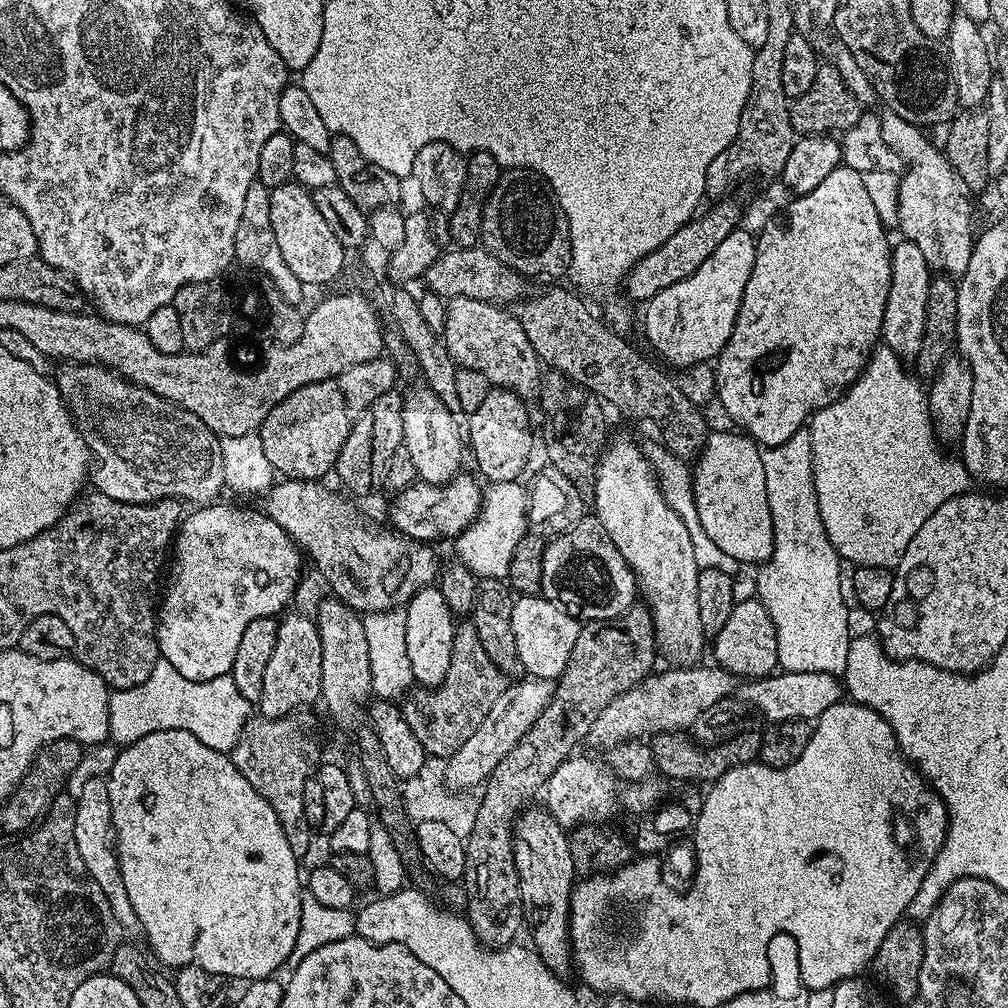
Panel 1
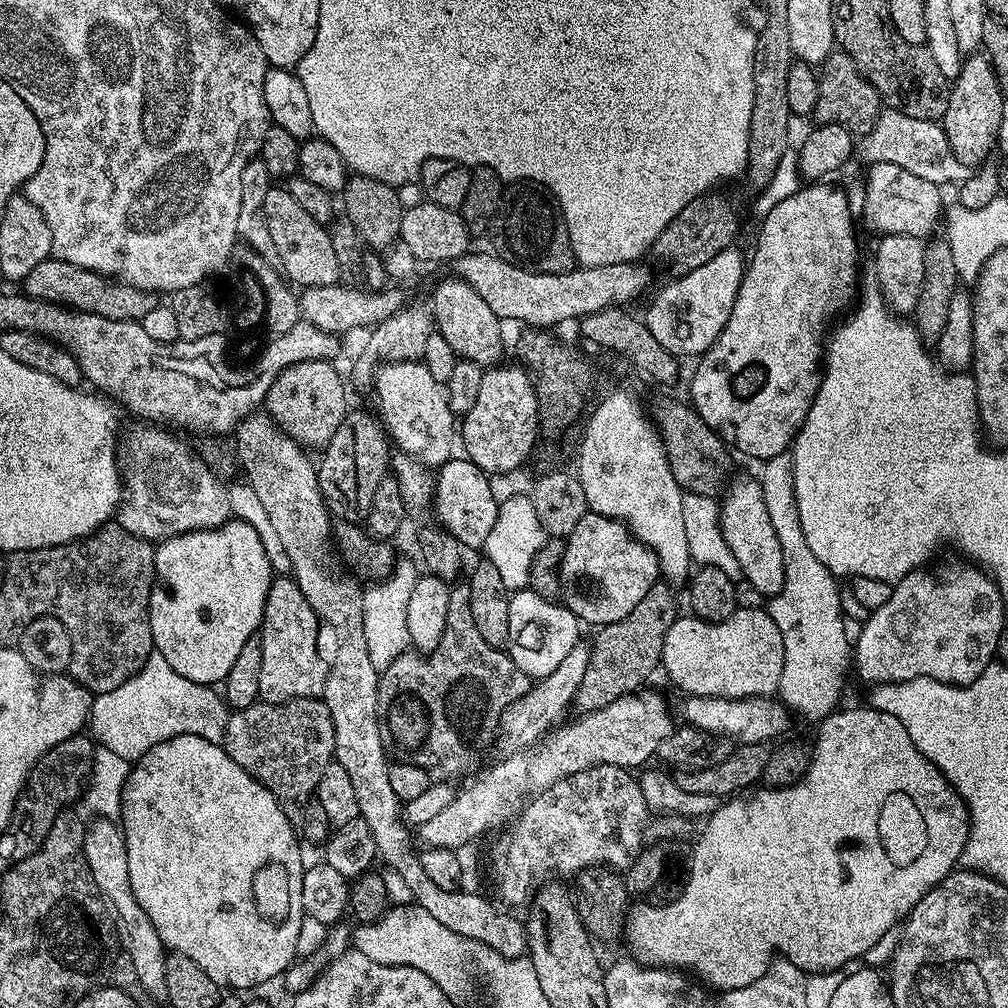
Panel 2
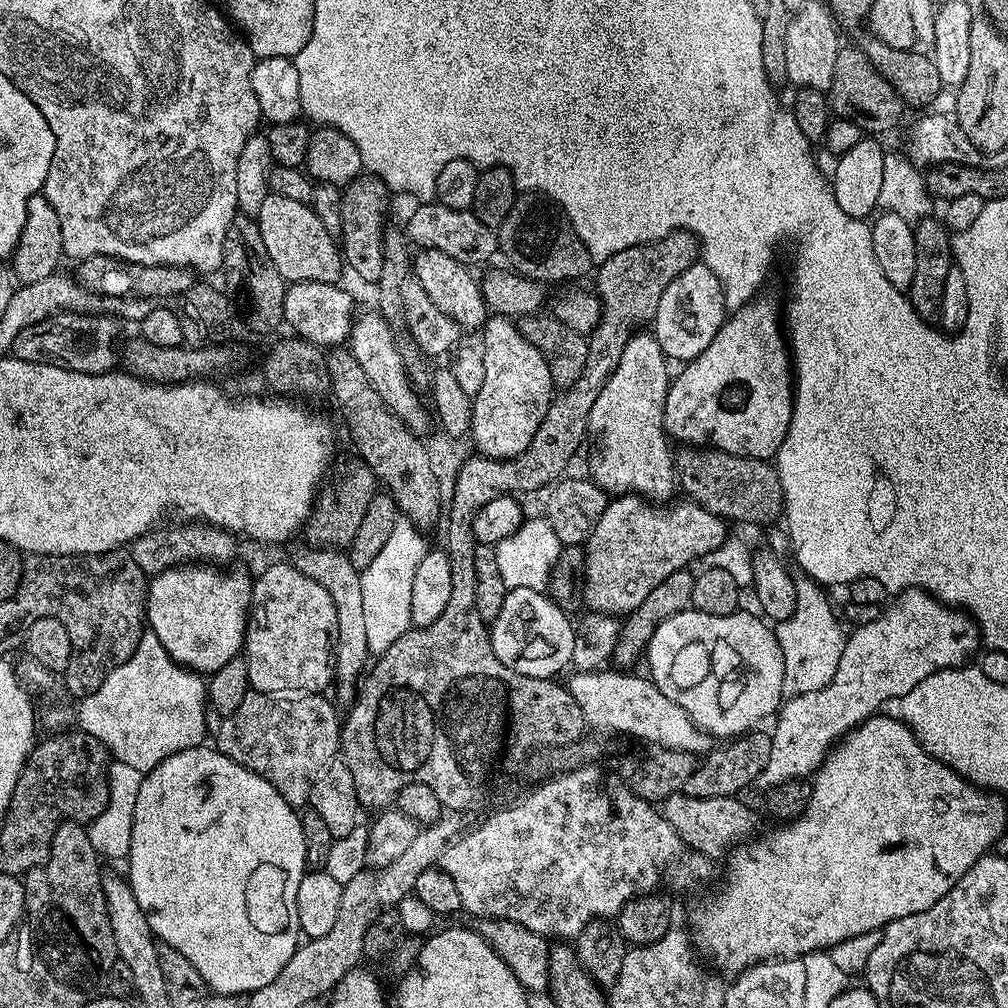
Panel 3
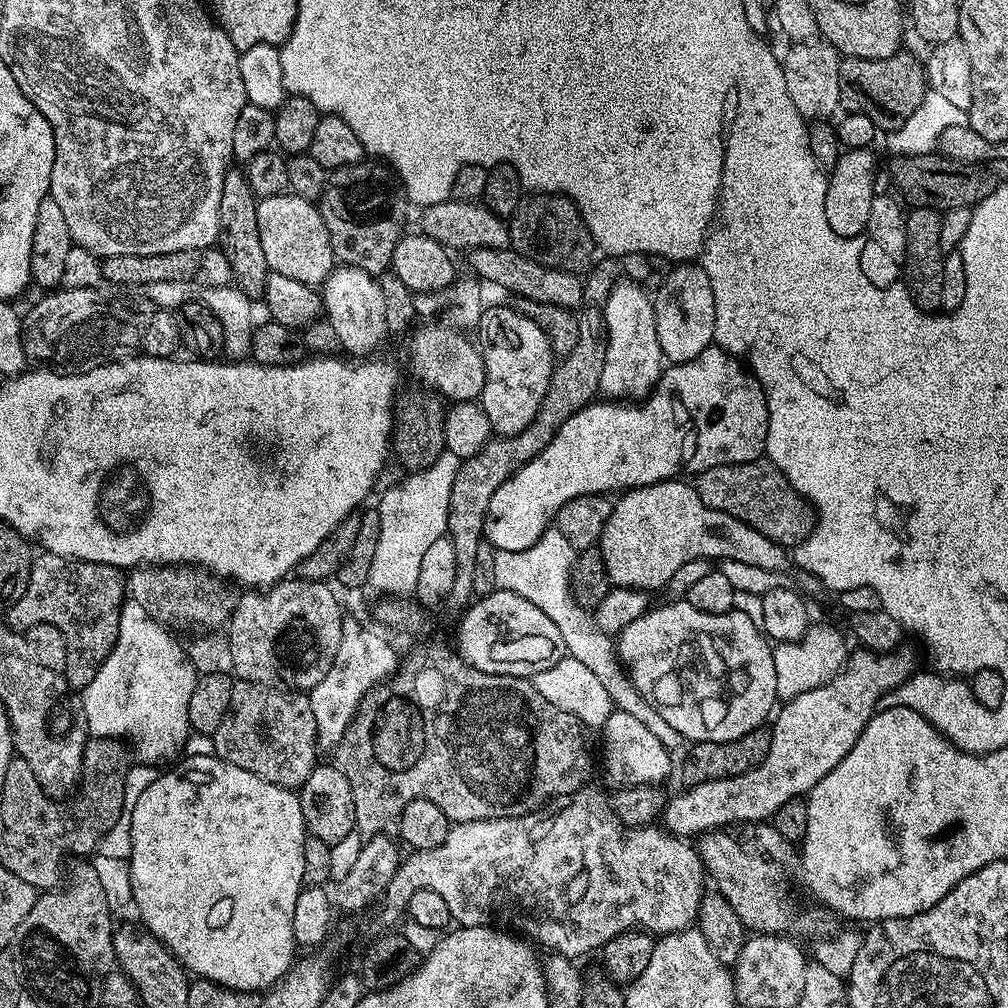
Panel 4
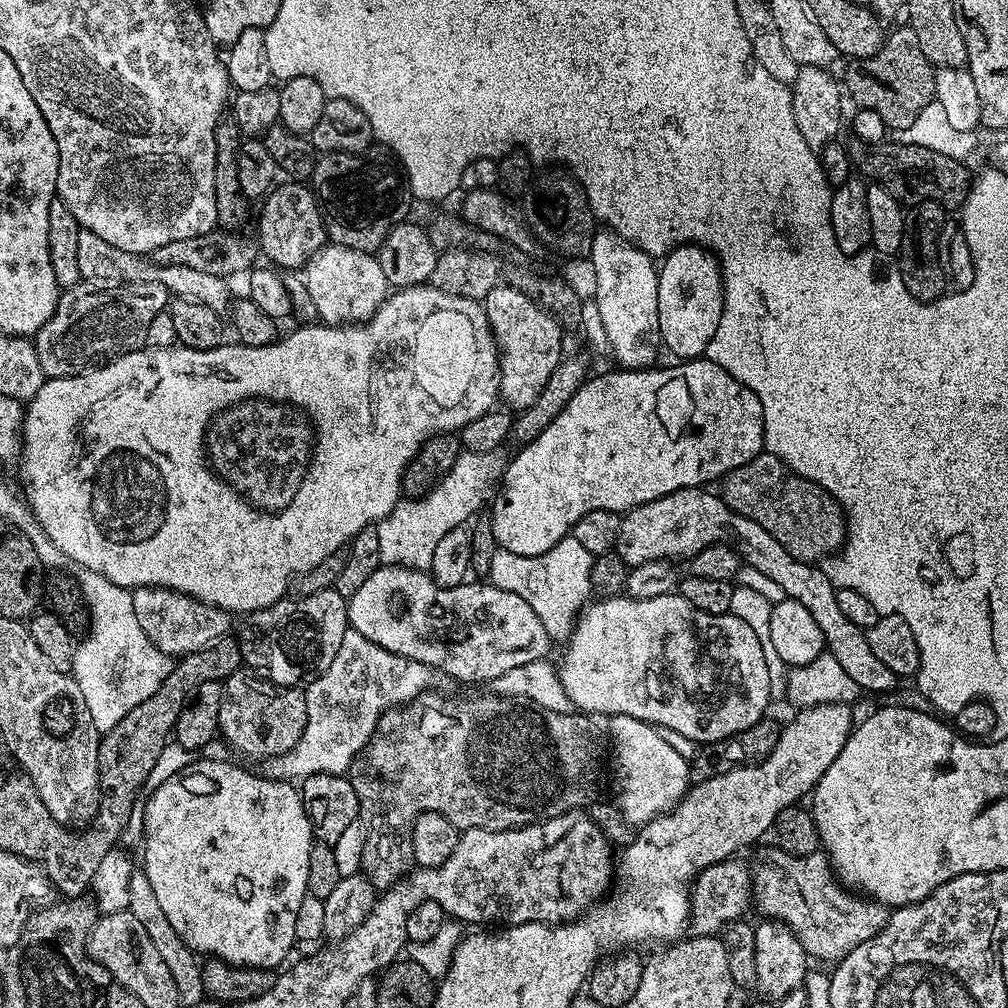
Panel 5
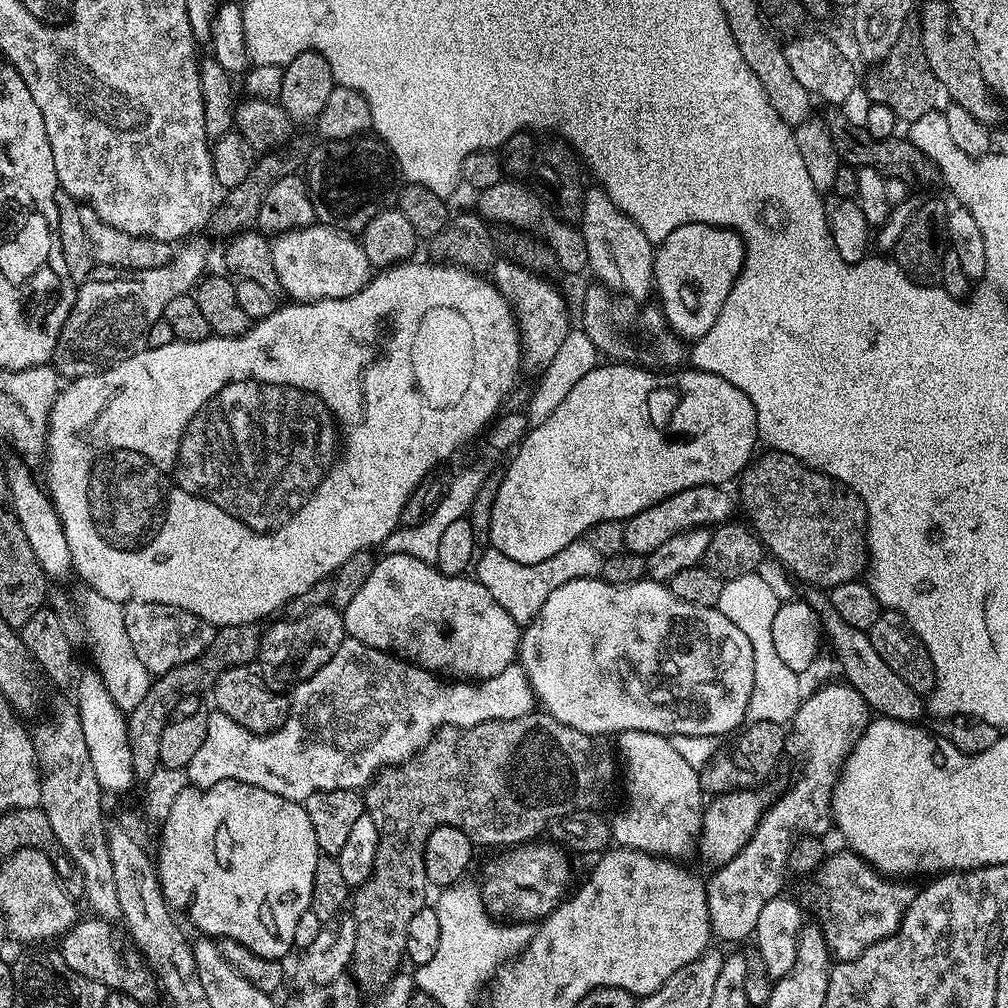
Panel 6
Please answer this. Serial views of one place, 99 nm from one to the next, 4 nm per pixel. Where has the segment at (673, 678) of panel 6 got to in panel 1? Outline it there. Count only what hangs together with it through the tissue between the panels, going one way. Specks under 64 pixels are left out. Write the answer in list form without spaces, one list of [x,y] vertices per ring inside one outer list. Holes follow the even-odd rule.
[[[755,598],[741,599],[732,608],[726,626],[715,633],[710,652],[716,655],[715,663],[737,678],[763,678],[773,675],[778,668],[778,634],[766,606]]]

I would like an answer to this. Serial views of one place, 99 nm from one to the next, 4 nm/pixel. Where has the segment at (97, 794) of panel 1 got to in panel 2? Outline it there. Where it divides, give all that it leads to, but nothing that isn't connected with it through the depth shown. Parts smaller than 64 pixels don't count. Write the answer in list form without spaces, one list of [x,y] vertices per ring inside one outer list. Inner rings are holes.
[[[93,819],[84,833],[84,853],[96,891],[110,909],[119,951],[134,962],[134,970],[142,981],[142,990],[146,990],[146,994],[157,1002],[167,1001],[166,962],[169,953],[162,938],[158,938],[158,930],[154,930],[154,922],[150,922],[146,910],[138,906],[134,890],[130,890],[130,862],[126,858],[123,827],[115,819]]]

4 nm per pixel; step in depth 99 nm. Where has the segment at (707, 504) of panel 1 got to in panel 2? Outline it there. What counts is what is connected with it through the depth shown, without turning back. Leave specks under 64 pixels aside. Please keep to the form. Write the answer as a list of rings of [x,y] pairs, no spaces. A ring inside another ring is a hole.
[[[740,476],[727,485],[720,506],[720,525],[722,538],[730,546],[734,558],[738,558],[738,566],[742,566],[742,574],[749,584],[763,598],[779,596],[784,581],[784,563],[782,562],[782,542],[778,542],[778,534],[770,522],[770,514],[766,511],[766,498],[762,498],[762,486],[759,479]]]

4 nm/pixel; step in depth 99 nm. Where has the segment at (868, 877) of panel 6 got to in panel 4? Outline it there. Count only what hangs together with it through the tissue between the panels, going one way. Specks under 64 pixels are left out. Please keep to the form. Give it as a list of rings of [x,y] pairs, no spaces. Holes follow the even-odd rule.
[[[761,822],[759,824],[738,824],[735,826],[729,826],[726,828],[718,828],[714,832],[703,833],[698,840],[698,851],[700,854],[700,860],[704,864],[704,871],[710,877],[714,883],[715,891],[721,893],[724,896],[726,902],[734,908],[734,913],[738,914],[738,918],[744,923],[744,927],[751,930],[756,934],[783,934],[789,938],[801,938],[800,936],[814,936],[813,938],[824,938],[833,931],[829,913],[824,910],[816,910],[820,912],[800,912],[800,908],[796,905],[796,900],[792,896],[788,896],[788,883],[791,882],[792,876],[794,880],[794,873],[798,868],[798,852],[797,849],[786,838],[782,838],[782,834],[778,834],[778,830],[774,830],[774,826],[771,822]]]

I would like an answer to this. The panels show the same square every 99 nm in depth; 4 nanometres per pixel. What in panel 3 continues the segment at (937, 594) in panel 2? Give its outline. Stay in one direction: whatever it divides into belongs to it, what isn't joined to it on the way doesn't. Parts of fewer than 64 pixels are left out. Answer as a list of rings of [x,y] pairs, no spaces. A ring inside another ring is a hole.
[[[907,588],[881,611],[874,622],[853,627],[853,632],[847,633],[842,658],[838,658],[838,670],[834,670],[834,678],[830,678],[830,682],[822,686],[822,690],[790,696],[781,703],[780,710],[774,717],[776,725],[770,728],[770,762],[766,762],[762,770],[759,787],[767,790],[782,782],[811,777],[837,743],[854,731],[863,720],[877,715],[890,698],[910,694],[910,690],[914,690],[914,686],[918,686],[922,678],[945,670],[948,664],[960,664],[960,660],[964,660],[964,656],[972,652],[972,644],[976,644],[976,640],[972,624],[959,621],[956,611],[955,607],[940,603],[935,596],[921,588]]]

